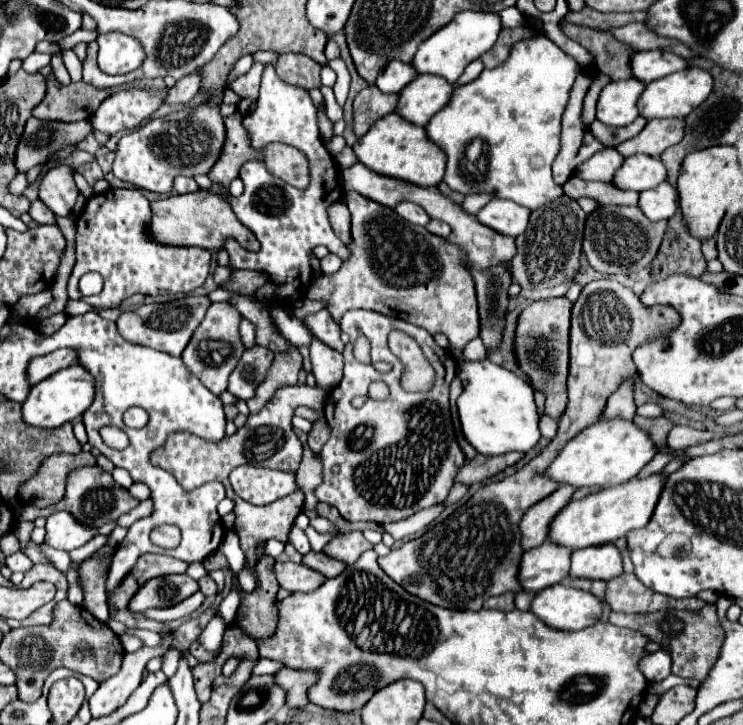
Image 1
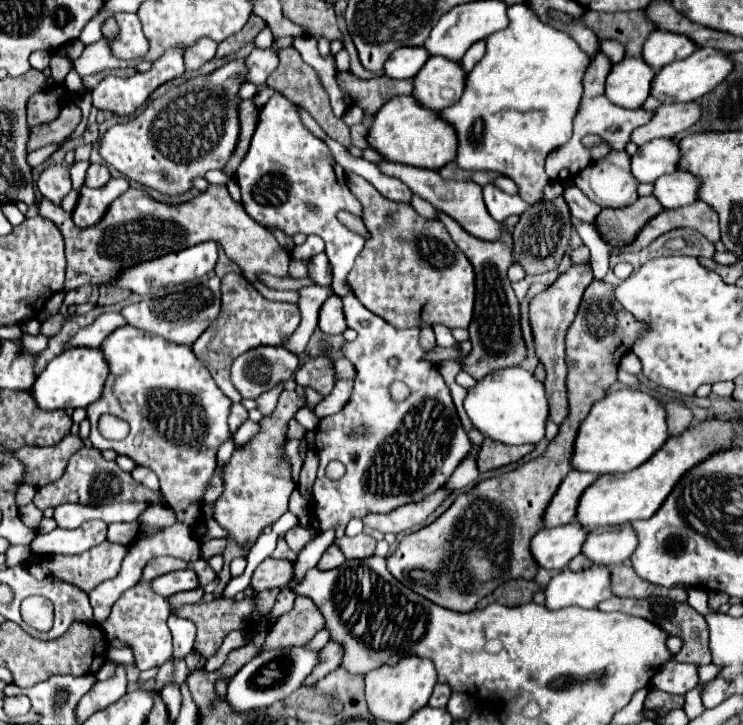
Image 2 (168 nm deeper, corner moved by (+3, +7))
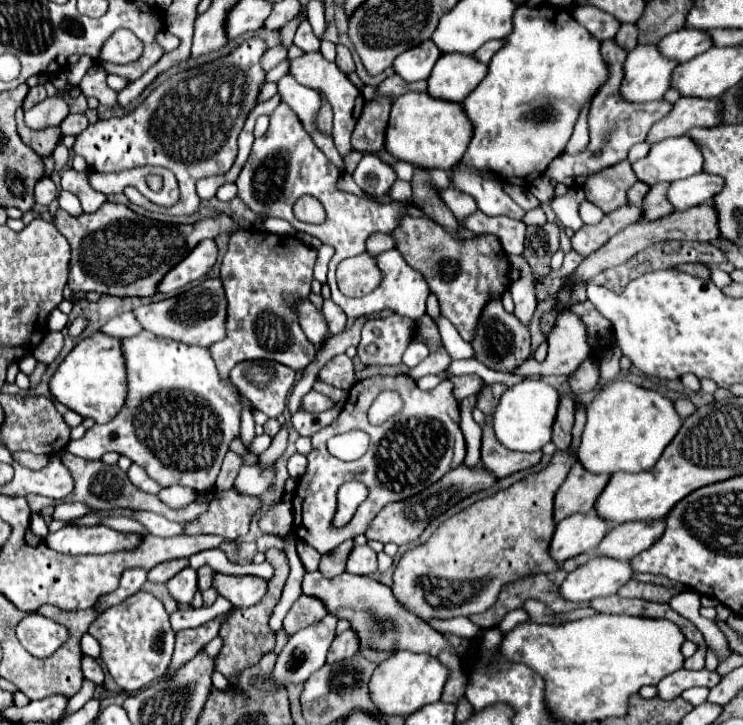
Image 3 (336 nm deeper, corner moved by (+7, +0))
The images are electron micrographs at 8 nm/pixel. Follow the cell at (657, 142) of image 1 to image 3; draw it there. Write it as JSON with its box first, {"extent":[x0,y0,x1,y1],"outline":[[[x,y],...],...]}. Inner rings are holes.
{"extent":[647,97,721,143],"outline":[[[681,97],[669,115],[657,121],[649,135],[647,143],[657,143],[665,137],[681,137],[693,127],[715,127],[721,123],[721,103],[717,99],[687,99]]]}

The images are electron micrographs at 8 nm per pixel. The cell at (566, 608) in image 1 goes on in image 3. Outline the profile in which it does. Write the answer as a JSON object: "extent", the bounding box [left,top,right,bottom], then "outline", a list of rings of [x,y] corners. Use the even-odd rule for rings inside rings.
{"extent":[559,557,633,603],"outline":[[[591,557],[583,567],[577,567],[565,577],[559,587],[559,595],[571,603],[609,597],[615,595],[617,589],[631,579],[631,575],[633,571],[625,561],[609,557]]]}

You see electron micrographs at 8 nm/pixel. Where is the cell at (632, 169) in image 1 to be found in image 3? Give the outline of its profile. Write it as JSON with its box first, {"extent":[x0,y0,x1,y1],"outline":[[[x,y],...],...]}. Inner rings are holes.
{"extent":[633,137,703,187],"outline":[[[669,137],[655,143],[643,159],[633,163],[633,171],[641,183],[653,187],[655,183],[671,183],[699,173],[703,155],[697,145],[687,137]]]}

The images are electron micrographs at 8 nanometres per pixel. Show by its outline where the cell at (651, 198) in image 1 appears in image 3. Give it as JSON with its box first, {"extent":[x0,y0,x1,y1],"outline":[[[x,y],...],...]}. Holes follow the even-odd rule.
{"extent":[667,173,723,211],"outline":[[[697,173],[683,181],[673,181],[667,197],[675,211],[685,211],[711,201],[723,189],[723,179],[709,173]]]}

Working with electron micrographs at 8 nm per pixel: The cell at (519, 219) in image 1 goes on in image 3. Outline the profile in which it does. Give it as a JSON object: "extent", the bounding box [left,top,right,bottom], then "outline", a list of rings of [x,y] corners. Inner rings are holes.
{"extent":[451,165,525,219],"outline":[[[457,165],[459,169],[451,173],[451,181],[457,189],[469,193],[475,197],[477,207],[485,215],[507,215],[511,219],[523,219],[525,211],[511,201],[511,197],[501,189],[497,181],[483,179],[475,175],[475,169],[469,169],[465,165]]]}

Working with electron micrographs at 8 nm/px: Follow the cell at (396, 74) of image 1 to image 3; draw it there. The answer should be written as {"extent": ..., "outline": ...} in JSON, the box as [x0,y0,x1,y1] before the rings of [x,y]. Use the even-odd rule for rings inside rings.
{"extent":[393,39,441,81],"outline":[[[427,39],[425,43],[401,53],[393,61],[393,71],[405,81],[427,79],[431,75],[435,61],[439,59],[439,55],[441,55],[441,51]]]}

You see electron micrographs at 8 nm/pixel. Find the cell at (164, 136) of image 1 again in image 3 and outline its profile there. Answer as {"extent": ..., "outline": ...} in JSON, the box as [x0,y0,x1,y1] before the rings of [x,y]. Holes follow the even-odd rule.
{"extent":[75,39,265,215],"outline":[[[261,39],[241,43],[231,55],[209,65],[181,71],[159,85],[135,111],[125,117],[105,119],[89,125],[75,139],[75,153],[81,155],[93,171],[117,173],[141,165],[159,165],[175,173],[181,199],[175,207],[157,207],[137,189],[127,189],[125,195],[149,211],[167,215],[191,215],[199,207],[195,183],[203,177],[225,175],[237,159],[237,137],[243,121],[257,105],[259,87],[265,79],[259,59],[265,53]]]}

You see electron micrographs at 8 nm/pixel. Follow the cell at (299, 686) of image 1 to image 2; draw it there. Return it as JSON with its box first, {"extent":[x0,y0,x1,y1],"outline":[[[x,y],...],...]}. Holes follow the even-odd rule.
{"extent":[305,642,343,686],"outline":[[[329,642],[323,650],[321,650],[321,664],[317,664],[317,668],[311,672],[309,680],[305,680],[305,686],[325,678],[329,672],[333,672],[335,668],[341,666],[341,660],[343,660],[343,646],[339,642]]]}

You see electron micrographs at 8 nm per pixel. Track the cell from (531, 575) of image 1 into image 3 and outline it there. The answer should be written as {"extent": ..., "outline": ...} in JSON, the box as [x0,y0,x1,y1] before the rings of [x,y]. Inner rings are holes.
{"extent":[549,515,607,563],"outline":[[[571,515],[557,523],[551,545],[549,557],[557,563],[567,561],[569,557],[577,557],[581,553],[591,553],[603,535],[607,533],[607,521],[597,515]]]}

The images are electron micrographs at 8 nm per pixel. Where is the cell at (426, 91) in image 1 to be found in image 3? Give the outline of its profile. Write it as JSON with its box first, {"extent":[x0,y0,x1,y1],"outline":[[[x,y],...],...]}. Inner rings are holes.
{"extent":[427,55,487,103],"outline":[[[441,55],[427,79],[427,93],[435,99],[461,103],[485,73],[487,65],[475,61],[473,55]]]}

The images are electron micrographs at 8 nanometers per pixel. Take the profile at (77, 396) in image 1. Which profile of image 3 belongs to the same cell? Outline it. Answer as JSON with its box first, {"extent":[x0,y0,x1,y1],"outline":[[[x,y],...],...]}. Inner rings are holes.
{"extent":[49,333,125,423],"outline":[[[93,333],[83,339],[57,367],[49,381],[49,393],[55,401],[63,403],[83,419],[91,417],[95,423],[111,421],[125,399],[125,361],[121,359],[121,341],[103,333]]]}

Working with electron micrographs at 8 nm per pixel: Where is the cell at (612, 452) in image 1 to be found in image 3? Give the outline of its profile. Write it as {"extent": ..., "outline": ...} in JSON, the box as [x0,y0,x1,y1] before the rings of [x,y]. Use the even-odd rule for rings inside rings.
{"extent":[577,381,681,473],"outline":[[[611,381],[587,407],[587,423],[577,457],[591,473],[641,473],[657,463],[679,427],[681,419],[669,399],[627,381]]]}

